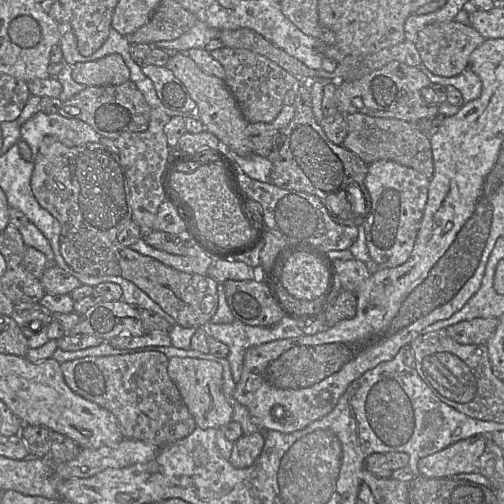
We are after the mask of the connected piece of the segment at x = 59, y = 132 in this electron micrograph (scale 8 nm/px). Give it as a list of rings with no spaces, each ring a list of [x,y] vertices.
[[[39,110],[20,127],[21,139],[26,141],[35,159],[46,136],[54,136],[68,147],[100,142],[102,136],[89,124],[67,118],[59,113],[47,114]]]

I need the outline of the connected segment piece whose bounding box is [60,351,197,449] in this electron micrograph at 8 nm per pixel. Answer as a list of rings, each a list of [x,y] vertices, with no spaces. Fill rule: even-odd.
[[[157,351],[111,356],[87,356],[60,363],[64,380],[81,397],[111,412],[120,427],[123,438],[135,439],[161,449],[168,443],[190,435],[197,427],[178,388],[168,375],[168,357]]]

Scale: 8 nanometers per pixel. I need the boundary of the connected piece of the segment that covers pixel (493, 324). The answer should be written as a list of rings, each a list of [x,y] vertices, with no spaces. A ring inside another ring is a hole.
[[[474,318],[446,327],[448,335],[460,344],[486,344],[498,326],[498,318]]]

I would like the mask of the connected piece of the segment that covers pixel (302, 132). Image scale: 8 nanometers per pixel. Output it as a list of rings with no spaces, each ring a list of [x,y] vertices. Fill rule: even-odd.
[[[300,81],[302,84],[293,104],[294,117],[285,129],[280,130],[277,143],[267,157],[272,163],[271,183],[283,189],[317,196],[334,221],[358,227],[365,222],[371,210],[371,198],[365,186],[369,164],[327,137],[313,113],[311,83]]]

